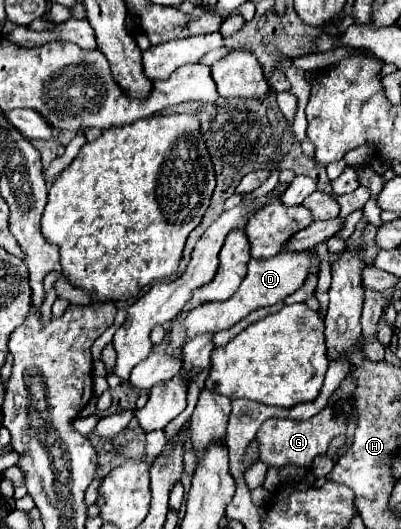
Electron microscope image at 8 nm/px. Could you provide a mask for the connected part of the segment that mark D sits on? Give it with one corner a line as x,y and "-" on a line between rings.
282,251
282,255
270,257
270,259
250,259
248,263
248,275
242,281
240,289
228,299
220,303
204,303
198,309
190,311
188,317
184,319
184,327
188,333
188,339
200,333
216,333
222,329
230,329
236,325
240,319
244,319
248,313
260,309
260,307
270,307
276,305
278,301
286,299
294,291
298,291
304,281
308,279
310,273
320,271
320,263
314,263
314,253
312,251

